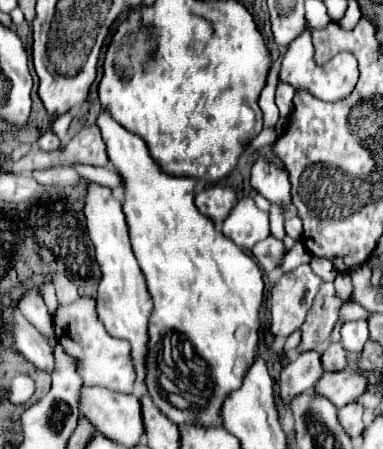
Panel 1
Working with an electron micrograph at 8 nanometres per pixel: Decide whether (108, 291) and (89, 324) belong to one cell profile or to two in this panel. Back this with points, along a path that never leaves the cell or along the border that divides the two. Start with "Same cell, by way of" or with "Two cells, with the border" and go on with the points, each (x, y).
Two cells, with the border (94, 296), (96, 298), (96, 312), (99, 316), (99, 321), (104, 325), (107, 333), (111, 334), (111, 337), (128, 341), (131, 360)

